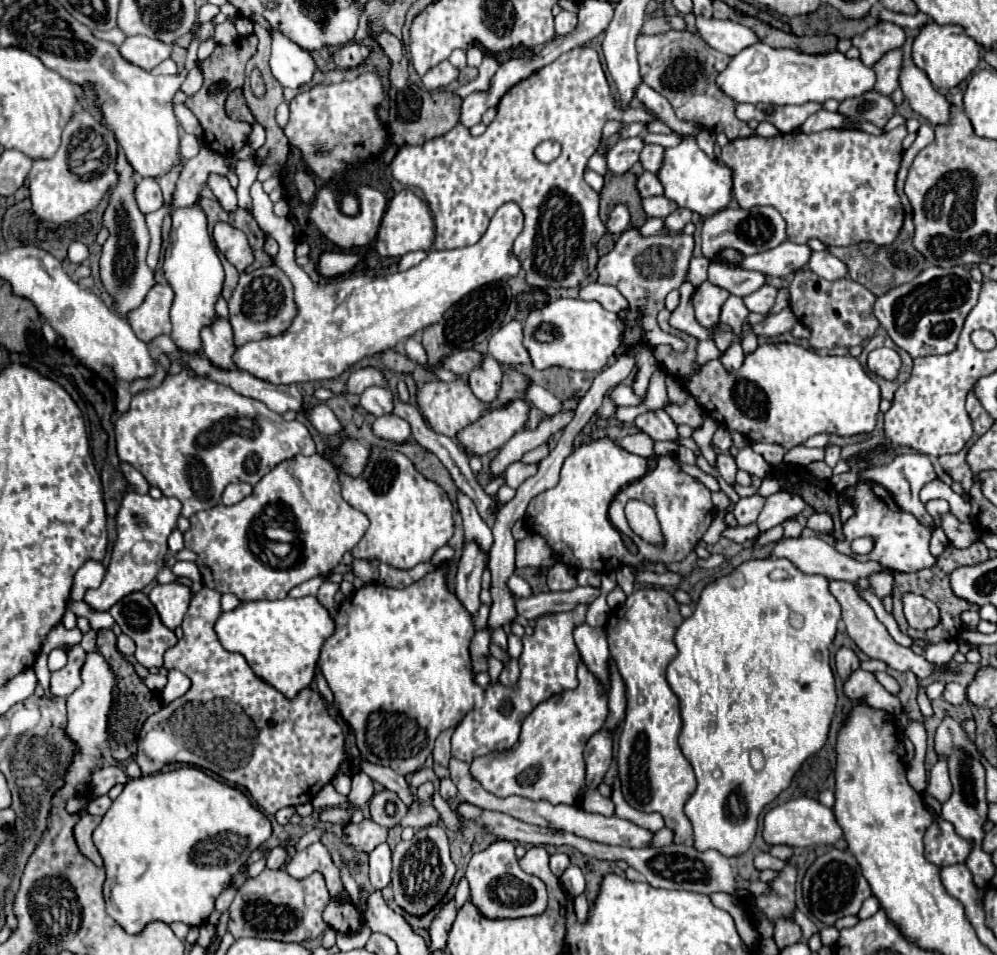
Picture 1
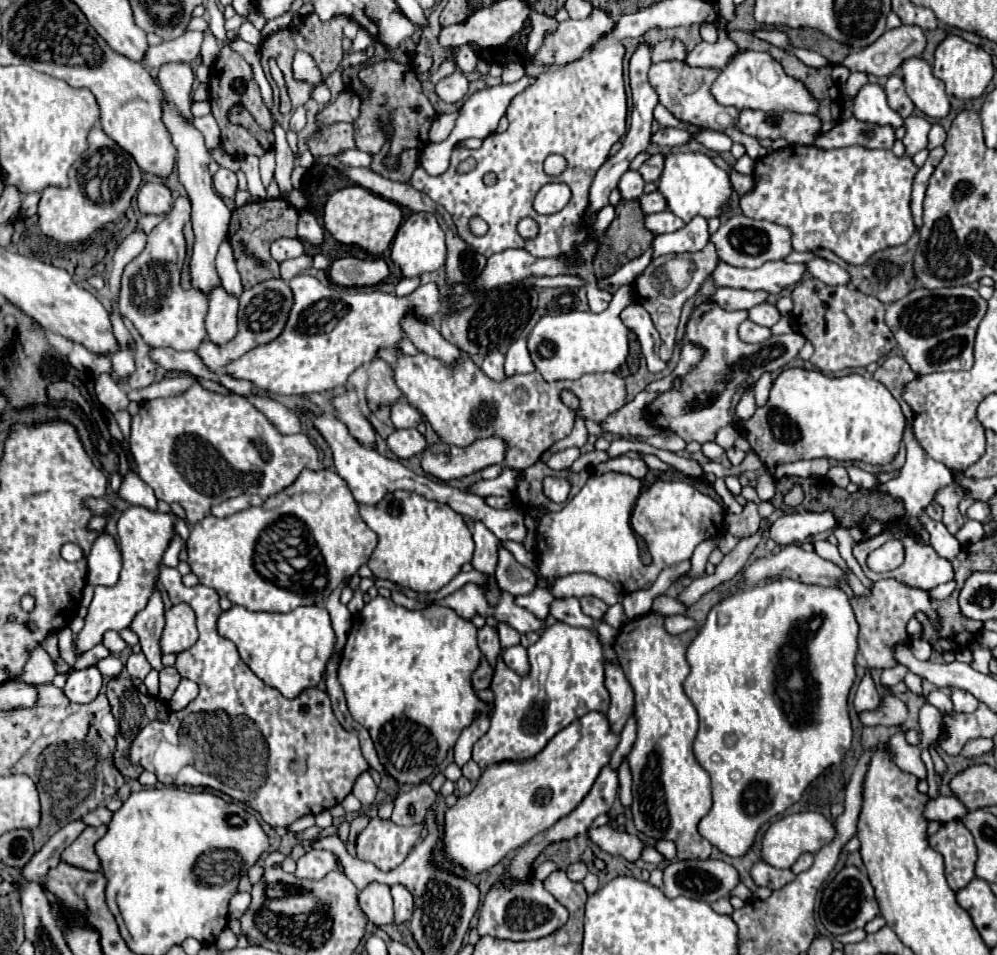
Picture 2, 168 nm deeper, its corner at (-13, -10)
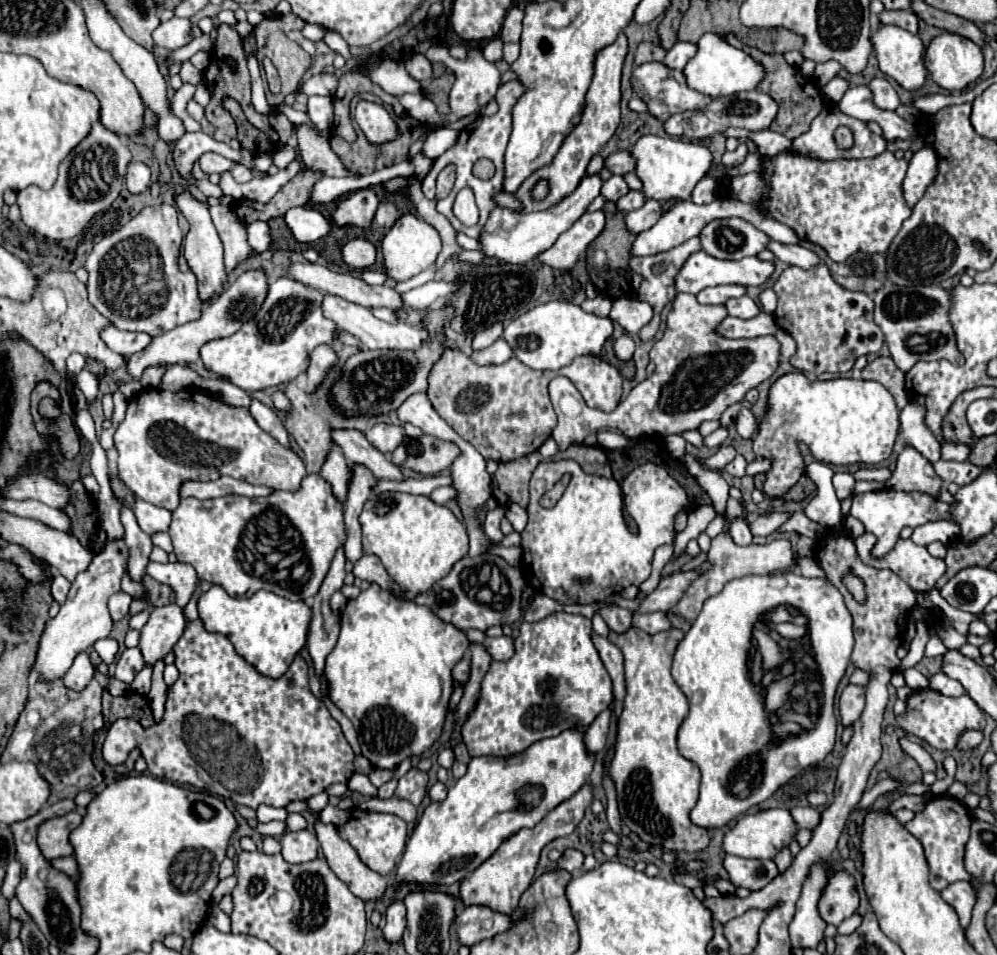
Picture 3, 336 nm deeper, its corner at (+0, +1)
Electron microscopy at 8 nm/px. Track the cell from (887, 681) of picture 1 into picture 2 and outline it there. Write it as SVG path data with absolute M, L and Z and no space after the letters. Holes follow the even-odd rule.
M897 664L897 666L893 666L893 668L887 668L887 670L883 670L883 674L881 674L881 684L893 688L895 684L899 684L899 682L905 678L905 674L907 674L907 668L901 666L901 664Z

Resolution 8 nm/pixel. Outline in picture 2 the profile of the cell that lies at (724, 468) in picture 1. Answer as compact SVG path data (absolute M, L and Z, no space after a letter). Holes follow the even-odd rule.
M747 500L745 508L741 514L727 514L725 516L725 530L729 534L733 534L735 538L743 538L743 536L749 536L753 532L759 530L759 522L761 522L761 516L757 512L757 504Z

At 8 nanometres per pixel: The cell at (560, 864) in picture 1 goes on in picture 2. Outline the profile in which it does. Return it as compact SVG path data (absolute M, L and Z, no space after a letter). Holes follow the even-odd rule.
M583 862L567 866L567 878L571 878L573 882L581 882L585 878L585 874L587 874L587 866Z

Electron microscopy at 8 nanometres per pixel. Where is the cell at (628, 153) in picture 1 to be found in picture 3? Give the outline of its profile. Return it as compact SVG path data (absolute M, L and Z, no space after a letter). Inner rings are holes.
M612 175L604 185L602 185L602 197L606 201L618 201L620 197L624 197L628 193L628 185L620 175Z

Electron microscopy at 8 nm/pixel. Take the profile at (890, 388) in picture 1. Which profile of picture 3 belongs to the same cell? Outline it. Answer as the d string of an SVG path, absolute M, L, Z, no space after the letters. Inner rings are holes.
M878 357L876 361L868 363L862 369L862 379L882 383L892 393L892 397L896 399L898 409L906 407L908 397L904 391L904 373L894 365L894 361L890 357Z

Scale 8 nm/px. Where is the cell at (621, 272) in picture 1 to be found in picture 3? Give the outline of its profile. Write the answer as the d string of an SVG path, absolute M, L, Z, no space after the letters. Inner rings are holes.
M696 237L696 239L688 239L686 243L674 247L674 249L670 249L670 251L666 251L666 253L658 253L658 255L652 255L652 257L632 257L632 259L630 259L630 269L642 277L642 283L640 283L640 287L638 287L638 301L646 301L646 303L650 303L650 307L654 309L652 321L650 321L648 325L644 325L644 327L640 329L640 333L638 333L638 337L640 337L642 341L650 341L650 339L656 335L658 325L660 325L660 313L662 313L662 309L664 309L668 303L674 301L674 295L676 295L674 277L676 277L678 269L682 267L682 263L684 263L692 253L696 253L698 249L700 249L700 239Z

